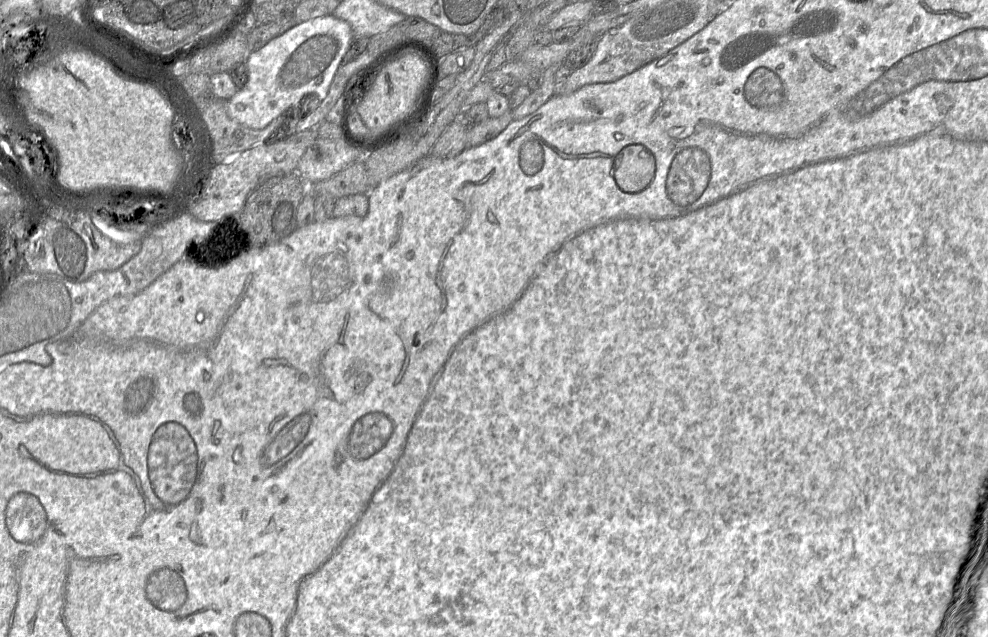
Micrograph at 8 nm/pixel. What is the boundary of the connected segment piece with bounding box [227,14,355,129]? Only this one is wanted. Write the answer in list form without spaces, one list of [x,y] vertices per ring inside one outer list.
[[[332,14],[298,23],[282,35],[273,38],[264,47],[248,55],[247,82],[227,101],[229,117],[251,129],[264,129],[281,115],[288,120],[288,124],[294,124],[298,118],[310,115],[326,97],[354,38],[350,24]]]

